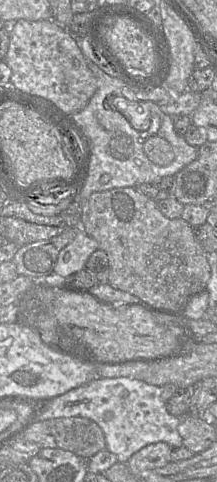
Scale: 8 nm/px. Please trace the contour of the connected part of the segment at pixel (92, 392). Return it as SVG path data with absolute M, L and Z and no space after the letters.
M127 377L97 378L34 406L32 422L61 417L91 419L102 429L106 449L115 454L118 462L121 463L127 463L136 452L150 444L165 442L172 448L183 446L182 438L178 432L178 426L182 418L173 416L168 412L166 403L162 399L162 387L150 385L140 380Z

